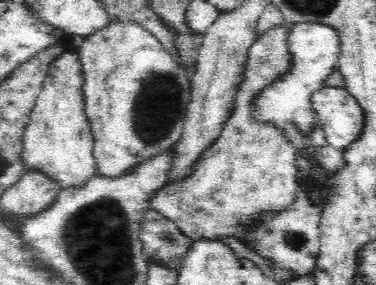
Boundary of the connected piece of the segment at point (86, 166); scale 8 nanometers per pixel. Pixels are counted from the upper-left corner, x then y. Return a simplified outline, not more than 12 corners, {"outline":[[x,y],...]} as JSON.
{"outline":[[74,47],[22,130],[24,172],[77,192],[97,178]]}

